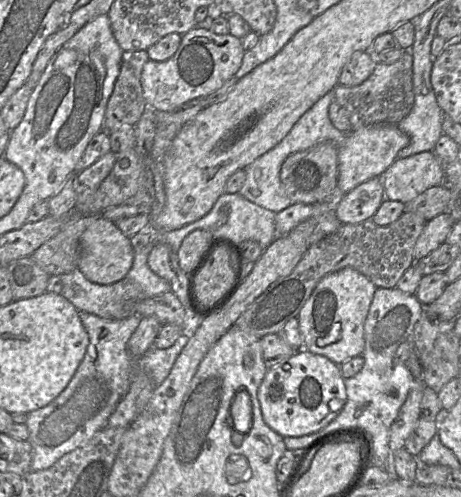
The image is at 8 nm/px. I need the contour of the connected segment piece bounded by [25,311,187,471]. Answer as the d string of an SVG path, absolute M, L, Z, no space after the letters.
M78 311L80 320L89 335L86 354L67 387L48 405L29 412L26 425L29 430L28 442L32 447L31 471L40 471L51 467L63 455L85 445L100 430L108 425L108 420L119 402L127 394L136 373L145 373L154 385L159 387L170 374L172 367L187 345L187 336L180 335L174 345L168 349L152 347L143 356L134 359L129 354L127 343L138 327L142 316L130 316L120 320L104 319L94 314Z

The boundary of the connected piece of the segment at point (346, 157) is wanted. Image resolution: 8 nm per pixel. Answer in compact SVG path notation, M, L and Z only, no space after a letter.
M375 125L351 129L350 132L345 133L345 139L337 150L338 190L346 194L365 181L379 177L397 159L397 153L409 143L410 137L397 125Z

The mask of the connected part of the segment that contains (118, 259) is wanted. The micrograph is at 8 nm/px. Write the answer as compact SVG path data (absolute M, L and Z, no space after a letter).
M98 216L82 233L79 241L78 269L91 282L109 285L126 277L134 260L130 237L125 236L114 222Z

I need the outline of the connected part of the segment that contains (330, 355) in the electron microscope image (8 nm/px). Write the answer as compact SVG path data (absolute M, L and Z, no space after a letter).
M351 267L323 277L297 316L303 348L325 356L337 365L362 356L365 346L364 323L376 288L366 276Z

